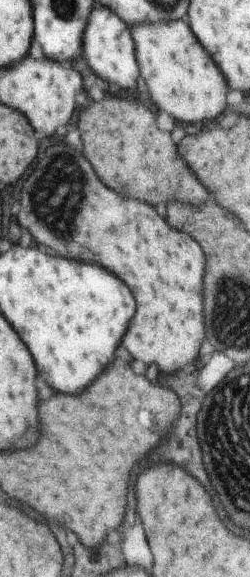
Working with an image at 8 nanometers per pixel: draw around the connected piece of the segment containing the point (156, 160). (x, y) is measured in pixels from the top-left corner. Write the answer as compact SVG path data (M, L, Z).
M108 97L106 101L94 103L88 111L84 111L80 127L86 141L86 155L90 155L90 161L94 163L94 167L98 167L98 175L102 175L102 179L110 183L110 187L122 191L122 195L126 195L128 199L142 199L144 203L150 203L154 207L172 199L178 199L180 203L189 206L193 203L200 205L206 199L206 203L211 201L210 191L204 189L204 185L192 175L187 163L178 157L179 153L172 143L170 133L156 127L156 113L144 109L138 103L140 99L134 99L134 103L130 103L118 101L118 97Z

